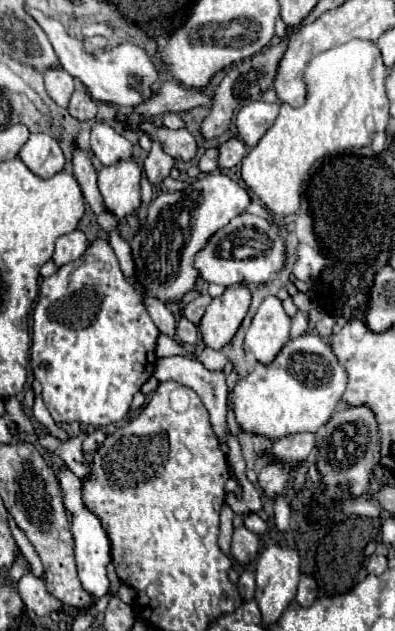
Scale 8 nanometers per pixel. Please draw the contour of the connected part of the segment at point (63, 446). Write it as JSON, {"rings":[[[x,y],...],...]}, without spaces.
{"rings":[[[44,432],[38,436],[38,442],[48,452],[60,456],[76,476],[86,478],[88,476],[88,462],[82,458],[82,442],[86,436],[87,434],[84,433],[72,437],[70,440],[60,440],[60,438],[52,436],[50,432]]]}

